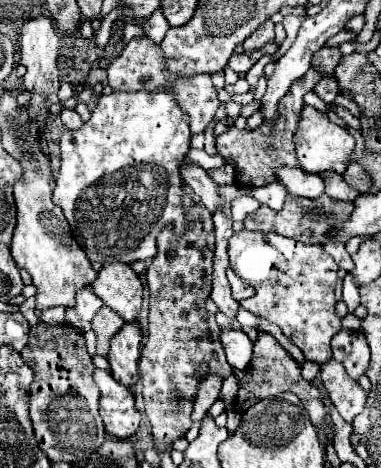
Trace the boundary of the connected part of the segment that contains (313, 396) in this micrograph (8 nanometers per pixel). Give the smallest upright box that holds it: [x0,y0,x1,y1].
[234,332,332,432]

